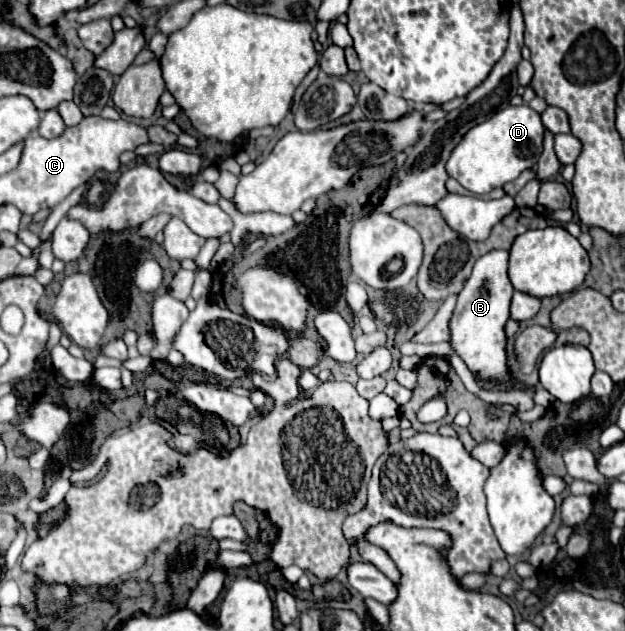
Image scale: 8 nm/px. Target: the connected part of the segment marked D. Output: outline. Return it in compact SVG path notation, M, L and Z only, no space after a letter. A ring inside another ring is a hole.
M527 104L507 106L463 136L447 162L447 174L475 194L491 192L493 188L515 180L523 170L537 164L543 148L543 132L545 128L539 112Z

